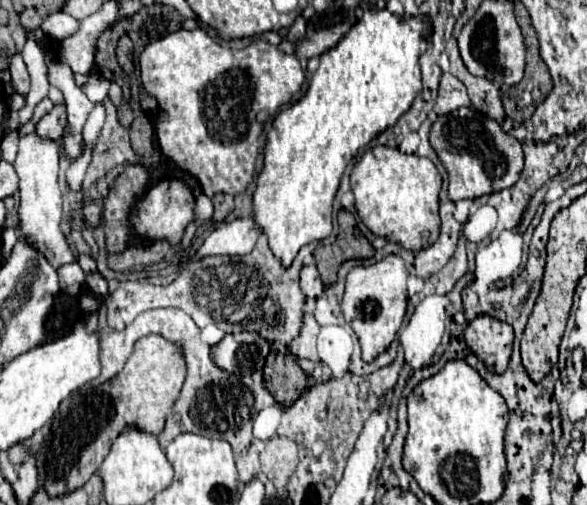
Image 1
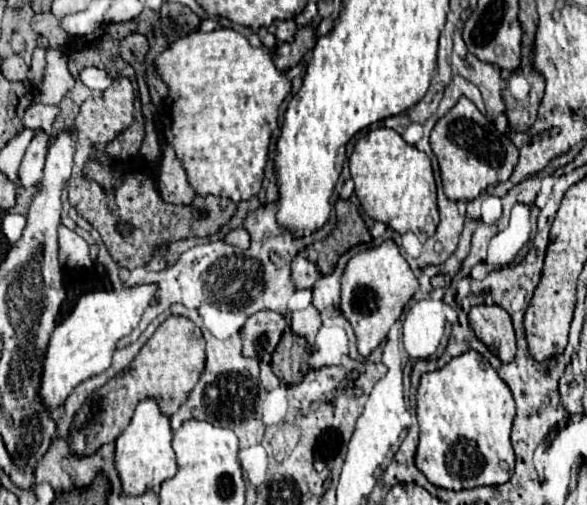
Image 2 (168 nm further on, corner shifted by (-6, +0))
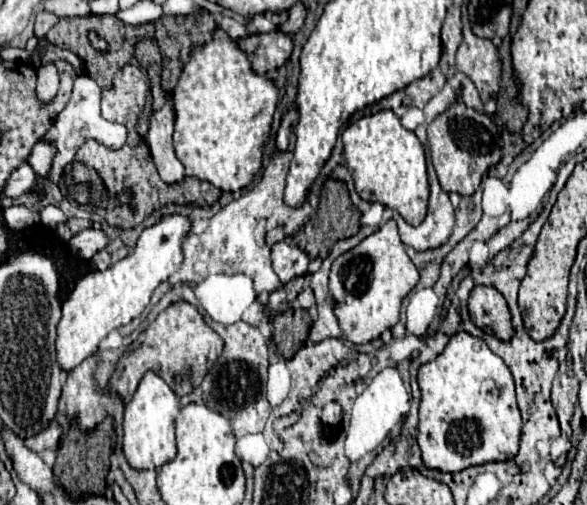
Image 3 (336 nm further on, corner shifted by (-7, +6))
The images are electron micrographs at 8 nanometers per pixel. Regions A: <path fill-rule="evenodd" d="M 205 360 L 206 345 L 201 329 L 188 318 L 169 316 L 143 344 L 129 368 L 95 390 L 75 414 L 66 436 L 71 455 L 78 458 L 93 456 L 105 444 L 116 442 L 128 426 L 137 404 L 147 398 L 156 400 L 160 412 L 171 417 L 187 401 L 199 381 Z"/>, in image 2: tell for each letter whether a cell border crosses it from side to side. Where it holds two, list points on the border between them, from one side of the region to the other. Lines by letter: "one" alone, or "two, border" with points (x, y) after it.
A: one

